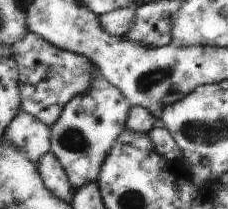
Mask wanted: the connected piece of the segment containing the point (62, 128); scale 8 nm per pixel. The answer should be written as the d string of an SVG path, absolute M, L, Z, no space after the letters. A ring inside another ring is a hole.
M100 72L94 75L94 80L91 80L90 88L87 88L85 93L73 97L64 105L59 119L50 126L50 152L59 160L75 189L96 181L107 154L126 127L130 107L122 91L105 80Z

